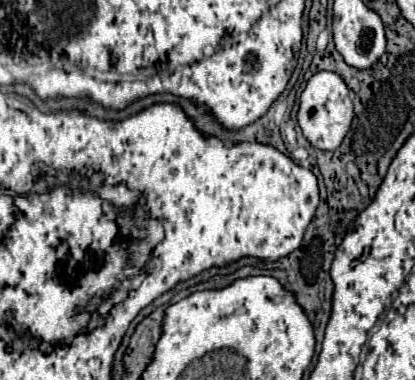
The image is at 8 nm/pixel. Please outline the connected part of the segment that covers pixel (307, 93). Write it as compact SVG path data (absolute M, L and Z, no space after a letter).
M316 72L308 80L306 90L302 92L300 108L298 108L298 124L302 128L302 134L308 138L308 142L324 152L336 150L350 130L352 118L354 118L352 100L344 80L336 72Z

